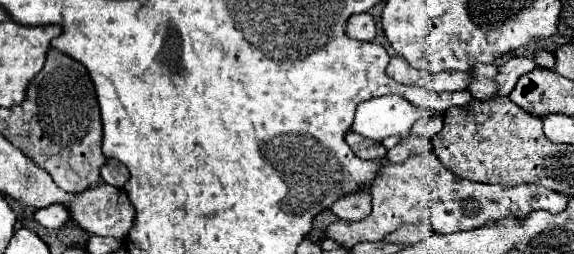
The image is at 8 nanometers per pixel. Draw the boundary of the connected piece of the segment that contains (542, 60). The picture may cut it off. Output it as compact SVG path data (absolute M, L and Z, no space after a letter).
M548 50L536 52L534 60L536 60L536 64L538 64L540 68L554 68L554 64L556 64L556 58L554 58L554 54L552 54L552 52L548 52Z

